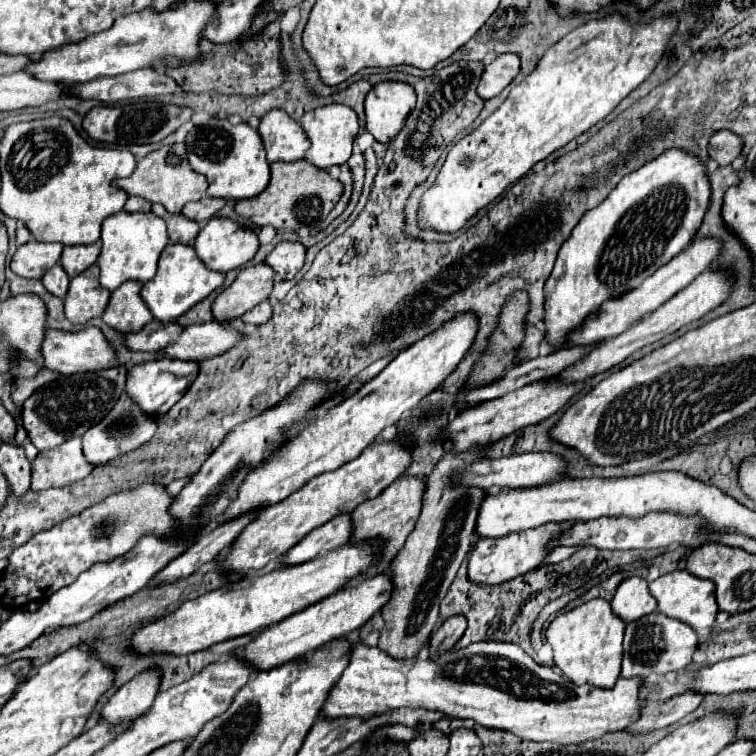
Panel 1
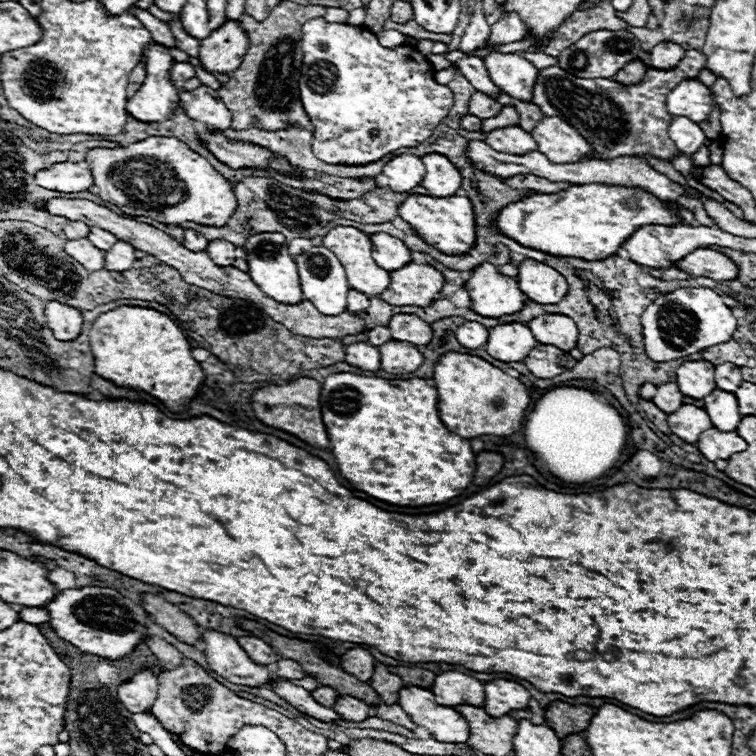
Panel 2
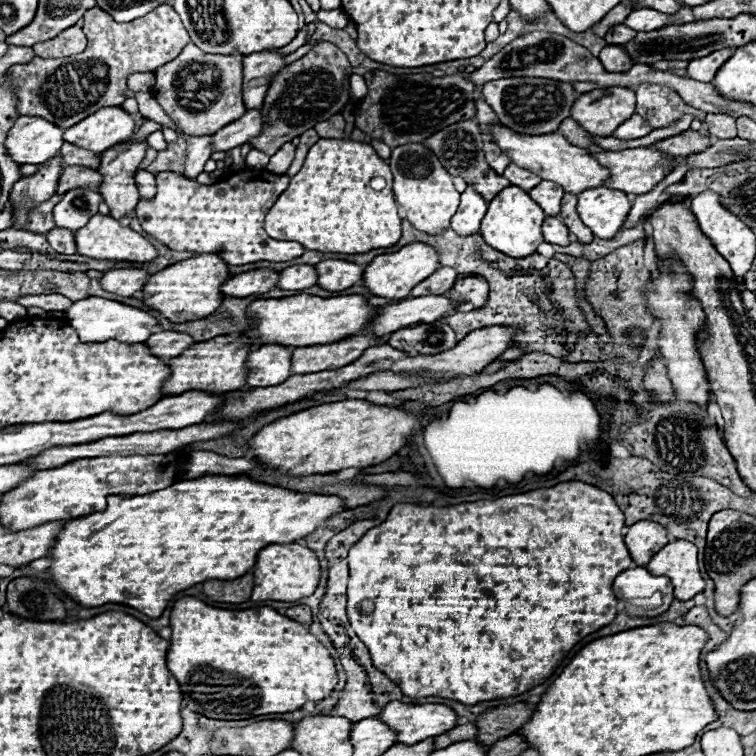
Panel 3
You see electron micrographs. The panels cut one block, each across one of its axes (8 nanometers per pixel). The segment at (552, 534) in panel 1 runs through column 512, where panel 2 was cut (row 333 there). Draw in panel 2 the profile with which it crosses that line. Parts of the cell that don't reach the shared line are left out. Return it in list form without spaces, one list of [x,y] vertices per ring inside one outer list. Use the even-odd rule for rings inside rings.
[[[542,314],[530,320],[528,328],[540,344],[552,344],[566,352],[570,352],[578,344],[576,322],[564,314]]]

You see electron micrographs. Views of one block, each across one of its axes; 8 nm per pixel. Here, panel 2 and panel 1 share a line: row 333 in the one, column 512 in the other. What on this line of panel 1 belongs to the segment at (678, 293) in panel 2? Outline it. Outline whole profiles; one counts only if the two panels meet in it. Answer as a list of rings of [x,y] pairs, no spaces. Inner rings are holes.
[[[358,642],[352,644],[350,666],[330,690],[324,712],[330,718],[370,718],[402,706],[426,708],[452,718],[472,718],[486,728],[504,730],[534,742],[578,744],[624,730],[636,722],[644,706],[640,686],[644,686],[644,678],[618,678],[612,690],[590,684],[576,686],[552,668],[536,664],[512,642],[474,642],[466,648],[444,652],[440,658],[426,660],[392,658],[380,648]]]

